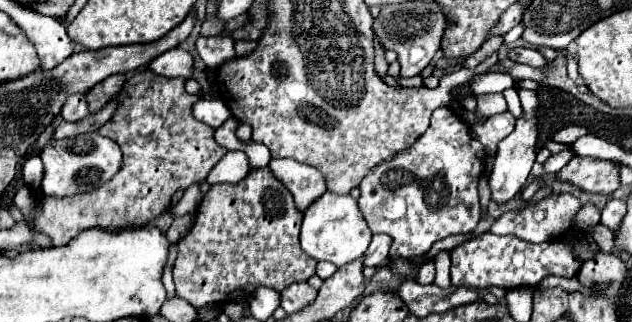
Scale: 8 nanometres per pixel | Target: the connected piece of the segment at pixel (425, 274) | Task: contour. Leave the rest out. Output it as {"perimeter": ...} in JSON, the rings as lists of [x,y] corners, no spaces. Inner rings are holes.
{"perimeter":[[[427,261],[427,263],[421,265],[415,281],[419,281],[421,285],[427,285],[427,283],[433,283],[433,279],[435,279],[435,263]]]}

